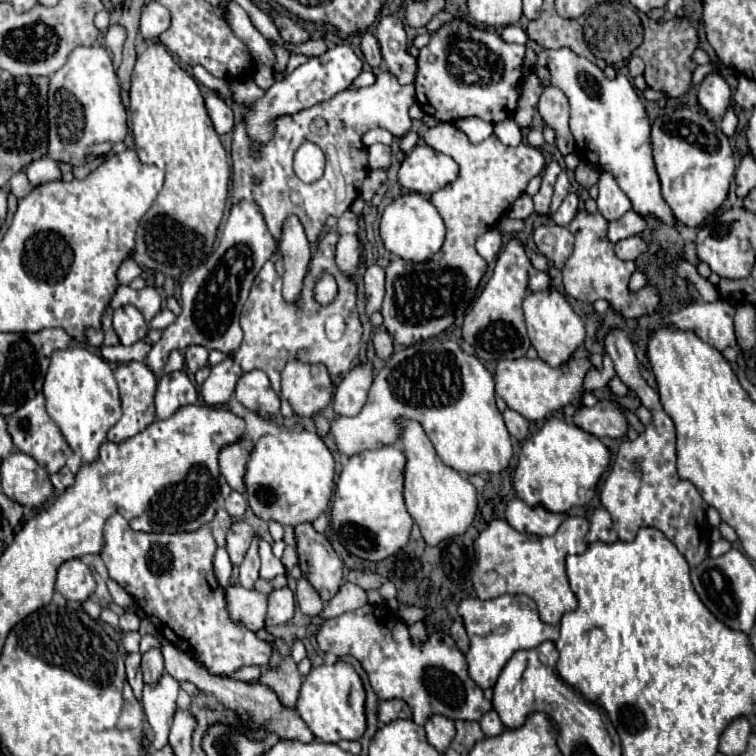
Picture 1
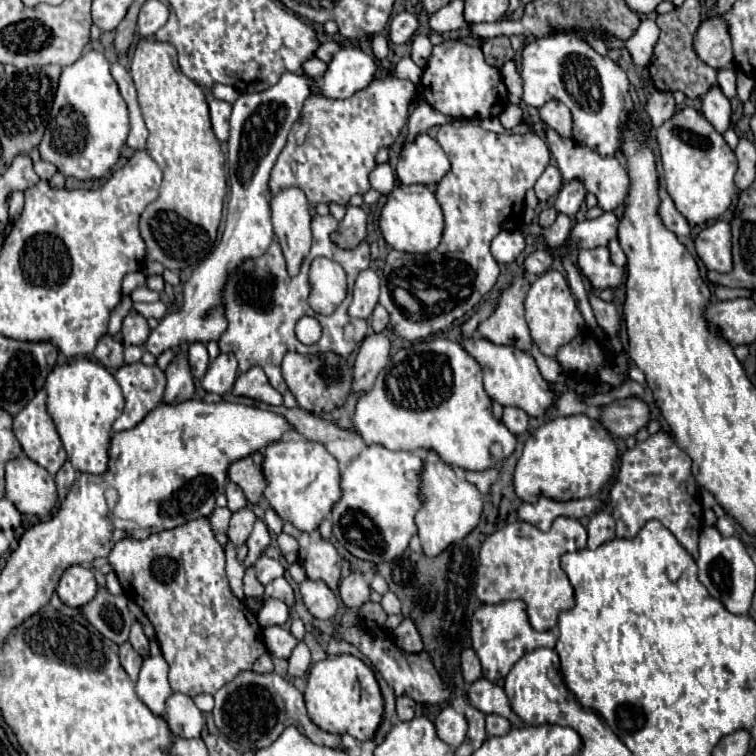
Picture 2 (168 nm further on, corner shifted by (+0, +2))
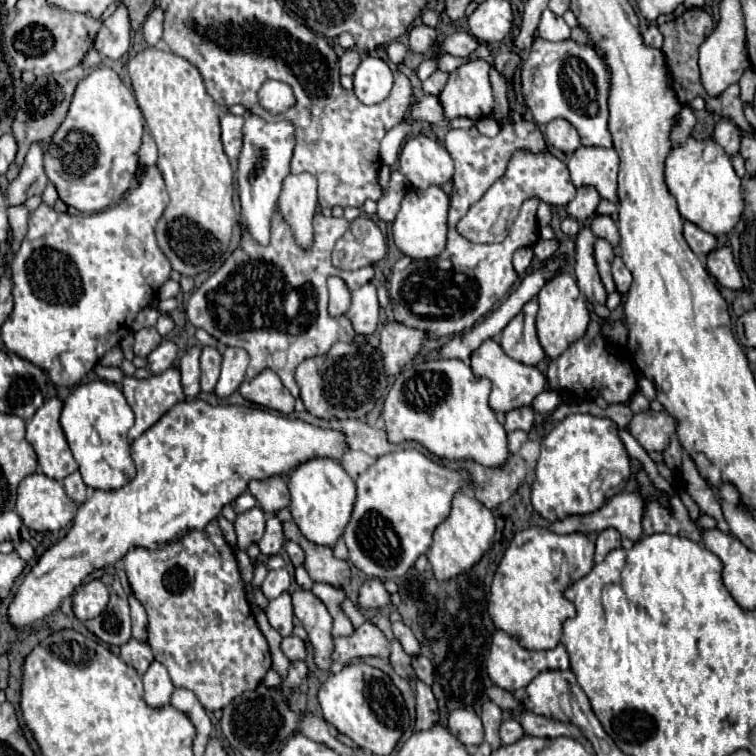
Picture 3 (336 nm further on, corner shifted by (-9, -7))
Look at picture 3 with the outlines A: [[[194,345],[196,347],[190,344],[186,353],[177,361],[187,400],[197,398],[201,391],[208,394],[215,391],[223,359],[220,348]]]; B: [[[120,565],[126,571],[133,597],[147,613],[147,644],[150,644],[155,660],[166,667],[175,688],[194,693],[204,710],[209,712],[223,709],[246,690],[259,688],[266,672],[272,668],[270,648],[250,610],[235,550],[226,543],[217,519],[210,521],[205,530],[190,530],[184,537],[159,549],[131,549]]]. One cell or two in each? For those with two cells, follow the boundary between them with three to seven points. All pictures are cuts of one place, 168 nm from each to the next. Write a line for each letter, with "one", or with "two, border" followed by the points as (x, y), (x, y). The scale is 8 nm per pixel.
A: two, border (201, 347), (198, 359), (200, 370), (199, 387), (201, 390)
B: one

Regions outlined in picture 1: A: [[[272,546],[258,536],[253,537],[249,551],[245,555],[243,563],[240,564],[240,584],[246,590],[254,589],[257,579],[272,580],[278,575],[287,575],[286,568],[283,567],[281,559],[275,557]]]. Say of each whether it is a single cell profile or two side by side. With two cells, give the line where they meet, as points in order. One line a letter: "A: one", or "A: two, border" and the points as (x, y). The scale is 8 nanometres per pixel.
A: two, border (258, 537), (257, 553), (259, 556), (260, 576)

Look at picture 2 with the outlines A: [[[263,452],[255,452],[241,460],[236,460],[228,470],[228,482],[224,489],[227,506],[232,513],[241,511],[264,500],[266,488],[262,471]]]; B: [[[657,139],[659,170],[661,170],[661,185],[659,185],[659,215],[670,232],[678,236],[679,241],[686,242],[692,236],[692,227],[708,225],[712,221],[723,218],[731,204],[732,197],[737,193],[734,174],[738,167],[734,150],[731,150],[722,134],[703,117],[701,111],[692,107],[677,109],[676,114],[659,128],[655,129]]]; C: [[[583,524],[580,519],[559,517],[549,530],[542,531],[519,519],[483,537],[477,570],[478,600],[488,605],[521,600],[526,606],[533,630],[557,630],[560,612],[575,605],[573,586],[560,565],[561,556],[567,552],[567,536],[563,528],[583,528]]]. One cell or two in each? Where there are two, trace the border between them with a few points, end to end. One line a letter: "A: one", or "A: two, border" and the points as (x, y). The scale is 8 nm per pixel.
A: two, border (228, 481), (232, 480), (242, 490), (249, 505)
B: two, border (662, 182), (676, 209), (692, 226)
C: one

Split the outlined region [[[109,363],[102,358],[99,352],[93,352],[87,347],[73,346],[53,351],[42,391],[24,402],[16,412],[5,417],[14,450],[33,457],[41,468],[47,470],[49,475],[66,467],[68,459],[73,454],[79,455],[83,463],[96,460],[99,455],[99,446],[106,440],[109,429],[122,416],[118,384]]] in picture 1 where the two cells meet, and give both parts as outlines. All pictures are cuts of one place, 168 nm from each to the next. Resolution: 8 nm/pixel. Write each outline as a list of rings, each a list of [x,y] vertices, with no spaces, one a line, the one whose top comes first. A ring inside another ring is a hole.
[[[87,347],[56,349],[44,378],[42,393],[47,414],[59,426],[72,453],[79,455],[83,463],[98,458],[99,446],[106,440],[109,429],[122,416],[118,384],[109,363],[99,352],[93,352]]]
[[[39,391],[34,398],[24,402],[20,408],[10,416],[5,417],[7,422],[7,431],[11,435],[11,439],[14,445],[14,450],[21,451],[28,456],[33,457],[37,464],[41,468],[45,468],[49,475],[59,472],[63,467],[66,467],[66,463],[73,453],[67,440],[59,426],[55,424],[51,416],[47,414],[46,400],[42,391]]]

